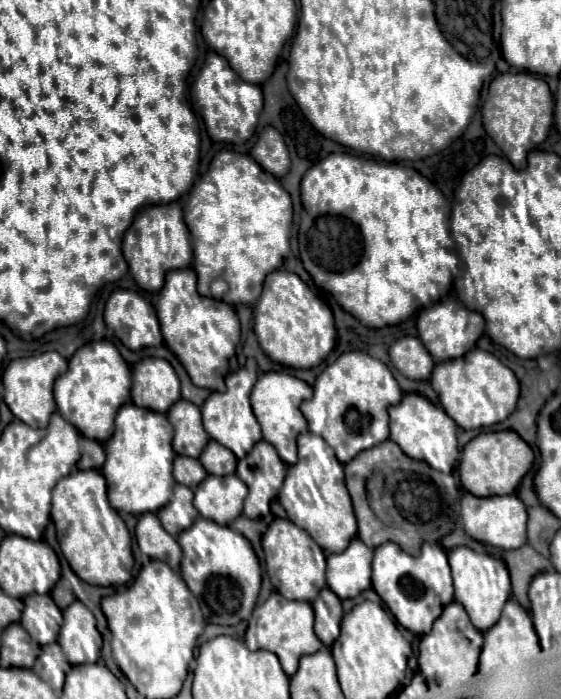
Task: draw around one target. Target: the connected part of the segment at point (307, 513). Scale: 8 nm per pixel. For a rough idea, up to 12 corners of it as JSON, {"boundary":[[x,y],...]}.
{"boundary":[[300,435],[278,499],[324,551],[356,535],[344,467]]}

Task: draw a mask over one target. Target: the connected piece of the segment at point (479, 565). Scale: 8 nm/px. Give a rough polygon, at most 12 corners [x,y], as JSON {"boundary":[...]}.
{"boundary":[[448,551],[454,599],[486,631],[512,591],[504,561]]}

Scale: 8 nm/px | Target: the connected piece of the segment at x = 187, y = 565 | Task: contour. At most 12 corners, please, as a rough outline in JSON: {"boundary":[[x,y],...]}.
{"boundary":[[200,517],[178,535],[206,619],[250,619],[262,569],[242,533]]}

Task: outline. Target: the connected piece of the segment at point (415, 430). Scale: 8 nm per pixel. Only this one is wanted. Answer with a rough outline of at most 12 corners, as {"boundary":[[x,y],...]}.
{"boundary":[[424,395],[388,409],[390,439],[452,473],[456,423]]}

